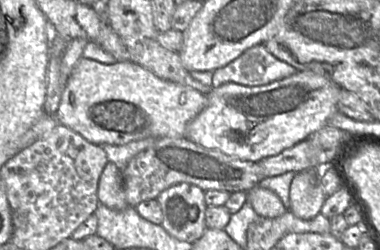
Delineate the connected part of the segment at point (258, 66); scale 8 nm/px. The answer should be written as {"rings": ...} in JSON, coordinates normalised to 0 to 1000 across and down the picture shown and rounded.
{"rings":[[[671,180],[584,272],[500,292],[526,332],[571,352],[600,328],[642,344],[700,340],[779,288],[771,264],[729,236],[695,180]]]}

